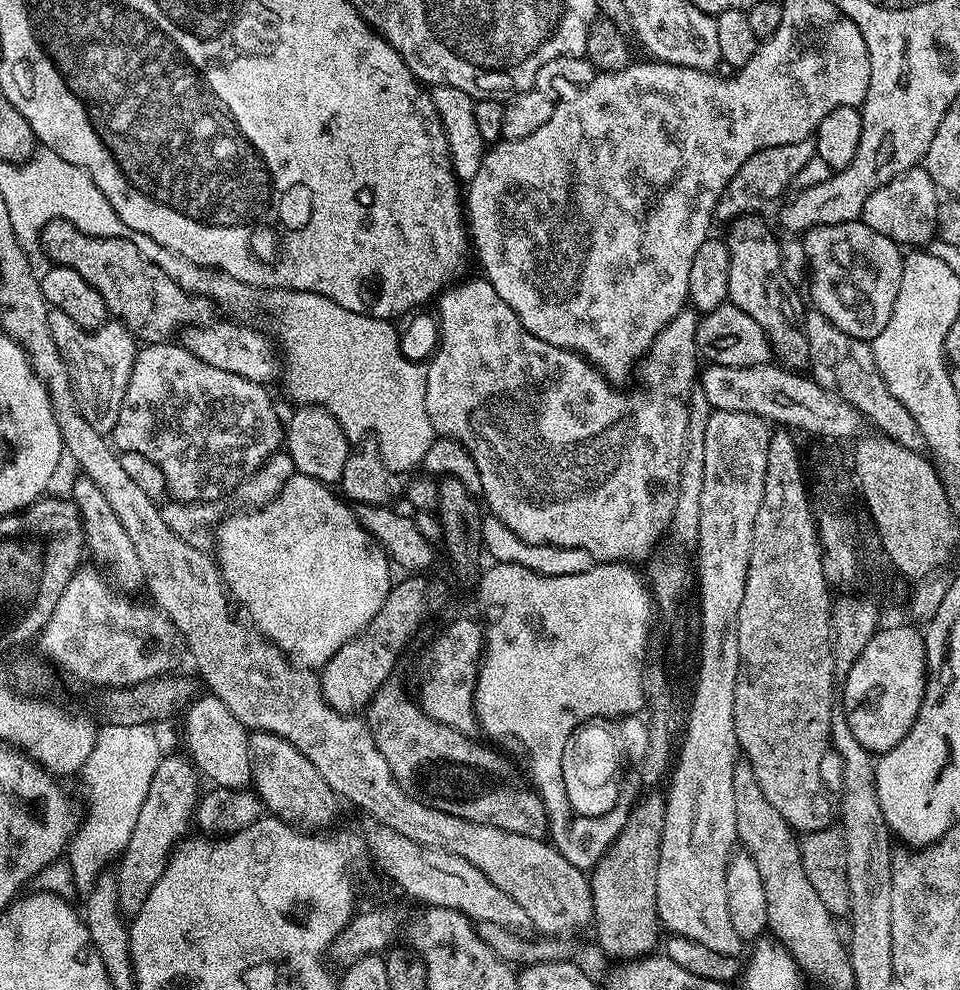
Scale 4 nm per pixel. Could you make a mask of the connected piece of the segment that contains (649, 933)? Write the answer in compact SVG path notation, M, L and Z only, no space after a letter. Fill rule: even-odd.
M663 795L644 798L637 799L632 805L632 812L626 818L622 830L590 872L596 940L601 950L613 956L616 962L655 953L662 940L662 925L658 914L658 858L662 850L662 830L666 826L666 800Z

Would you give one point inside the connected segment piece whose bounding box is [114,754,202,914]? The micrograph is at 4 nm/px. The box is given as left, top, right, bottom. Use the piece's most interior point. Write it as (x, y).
(170, 807)

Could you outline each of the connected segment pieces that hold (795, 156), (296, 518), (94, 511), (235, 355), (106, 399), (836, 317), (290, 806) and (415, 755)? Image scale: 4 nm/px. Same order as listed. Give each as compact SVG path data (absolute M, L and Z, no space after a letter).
M809 138L802 142L790 142L786 146L770 146L766 150L758 150L758 154L750 154L742 166L738 166L738 174L730 178L726 191L720 195L716 203L715 219L731 222L739 216L749 215L748 200L756 204L759 200L779 201L785 195L784 191L792 188L792 179L816 155L816 141Z
M294 474L269 504L256 506L251 510L244 510L248 512L236 512L233 516L225 515L214 533L214 556L219 563L220 573L224 576L224 586L230 590L231 599L237 605L240 603L248 611L249 618L247 617L247 619L255 625L264 639L271 640L272 643L279 646L285 656L299 667L313 670L319 670L324 667L326 662L330 662L330 658L334 658L336 651L347 640L357 636L360 629L368 625L370 618L374 618L374 614L378 614L378 610L382 610L382 606L387 602L394 583L394 577L392 577L394 568L383 548L356 521L355 511L343 499L340 499L341 501L336 500L335 495L337 496L337 493L329 485L322 483L321 480Z
M82 474L73 482L70 498L80 510L85 547L87 553L94 556L93 561L109 574L113 585L121 591L131 592L130 590L134 588L141 589L144 585L144 575L142 566L139 565L138 554L135 553L131 539L127 536L122 522L119 521L102 490L98 489L92 479Z
M213 322L184 329L182 346L187 352L192 352L194 358L206 362L206 366L218 366L218 370L233 372L242 378L250 378L250 382L268 386L275 376L277 379L281 375L282 360L273 341L265 336L252 328L243 328L240 324Z
M49 307L50 334L58 342L62 358L68 361L72 369L72 382L76 386L76 395L84 417L94 426L94 430L110 434L118 422L118 410L122 410L122 398L126 398L126 386L134 370L138 351L138 341L125 324L109 319L107 324L92 332L86 331L78 322L72 321L62 310Z
M851 220L830 226L818 226L803 233L804 249L808 259L808 276L812 280L812 300L815 311L820 312L838 330L850 334L859 340L871 342L890 322L894 310L894 298L898 298L898 286L902 286L902 266L904 256L901 245L896 244L886 234L870 230L860 220Z
M252 732L248 745L252 755L254 791L271 815L301 830L328 830L333 827L331 824L336 820L341 801L326 778L314 770L310 758L303 756L286 738L269 732Z
M385 686L372 697L366 719L378 750L382 750L382 758L386 758L386 766L390 766L403 792L410 794L415 800L425 801L430 808L437 808L446 814L458 814L458 818L466 818L470 822L498 826L514 834L541 838L549 835L548 811L544 808L544 800L535 788L526 783L523 775L520 777L516 773L515 766L506 757L499 756L494 749L472 740L476 738L471 735L431 720L417 701L415 704L402 689L392 687Z

